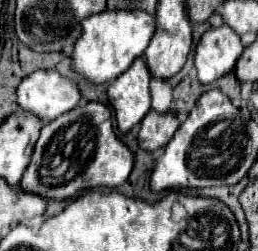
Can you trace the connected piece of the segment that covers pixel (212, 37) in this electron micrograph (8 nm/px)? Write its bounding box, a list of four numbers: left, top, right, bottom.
[195,26,241,84]

